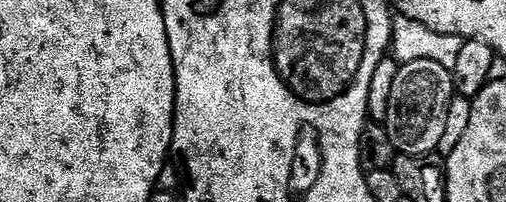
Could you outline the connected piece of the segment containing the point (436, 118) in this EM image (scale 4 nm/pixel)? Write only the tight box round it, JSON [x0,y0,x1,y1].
[384,60,455,155]

